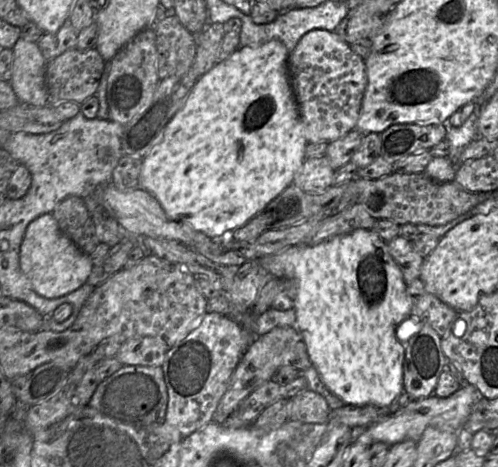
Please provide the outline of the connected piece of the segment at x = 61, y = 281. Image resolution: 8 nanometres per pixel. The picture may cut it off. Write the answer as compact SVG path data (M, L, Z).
M52 213L42 214L27 226L20 246L20 267L34 291L48 299L67 295L86 283L93 264L59 228Z

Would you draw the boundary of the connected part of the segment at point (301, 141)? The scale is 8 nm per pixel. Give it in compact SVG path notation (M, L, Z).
M273 39L259 46L239 47L226 60L216 63L210 71L199 78L184 105L168 123L162 140L143 158L140 187L151 192L158 199L171 220L187 225L209 238L224 239L232 231L258 214L286 187L293 183L294 177L306 159L305 147L308 142L305 136L305 126L301 120L292 88L288 59L289 52L285 45L280 40Z

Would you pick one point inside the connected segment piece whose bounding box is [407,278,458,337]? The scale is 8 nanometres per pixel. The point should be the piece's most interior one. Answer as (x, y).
(425, 306)

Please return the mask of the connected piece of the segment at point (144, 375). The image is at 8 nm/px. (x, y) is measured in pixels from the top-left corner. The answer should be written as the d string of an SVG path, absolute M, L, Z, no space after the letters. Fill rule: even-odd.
M123 365L97 384L89 406L126 424L142 426L165 421L168 393L161 366Z

